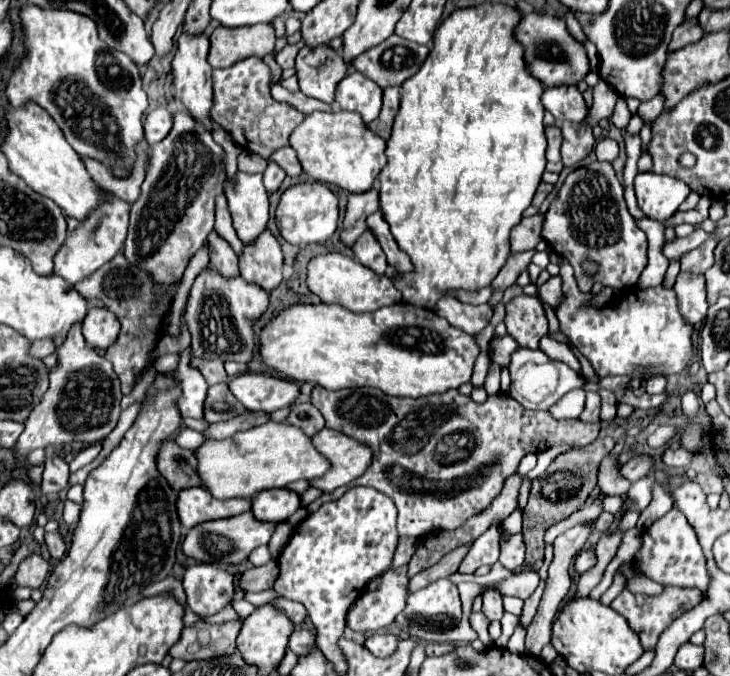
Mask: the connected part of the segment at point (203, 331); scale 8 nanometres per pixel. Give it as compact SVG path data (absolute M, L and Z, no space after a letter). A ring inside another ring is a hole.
M205 268L195 278L187 306L185 306L185 322L191 332L191 358L219 358L223 362L237 360L249 362L253 350L257 348L253 336L253 318L261 316L269 306L269 294L241 276L225 278L213 268Z

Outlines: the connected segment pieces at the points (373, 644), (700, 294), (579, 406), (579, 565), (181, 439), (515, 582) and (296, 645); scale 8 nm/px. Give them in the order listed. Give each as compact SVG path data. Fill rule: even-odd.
M375 632L365 638L365 646L377 658L389 658L397 650L397 636L391 632Z
M679 274L673 290L677 294L679 314L687 324L697 328L707 314L705 278L687 278L687 274Z
M585 390L567 392L549 412L555 418L577 418L585 406Z
M581 550L579 556L575 558L575 570L577 570L579 574L583 574L583 572L587 572L591 566L595 566L595 562L597 562L597 558L595 558L595 552L593 552L593 550Z
M181 430L179 436L175 438L175 442L181 446L181 448L199 448L203 444L203 436L193 432L193 430Z
M523 572L517 576L509 576L507 580L495 582L493 588L499 590L503 596L517 596L521 600L527 600L535 592L537 584L537 572Z
M295 628L295 630L291 632L291 636L289 636L287 648L289 648L291 652L295 652L297 656L301 656L301 654L305 654L305 650L307 650L307 646L309 646L311 642L313 642L311 632L301 630L301 628Z

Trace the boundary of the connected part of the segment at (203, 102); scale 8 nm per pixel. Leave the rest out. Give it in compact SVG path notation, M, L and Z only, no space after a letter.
M183 32L179 36L177 42L177 54L173 58L173 88L175 88L175 98L181 100L185 104L185 108L191 112L191 116L195 120L201 120L203 126L207 126L207 130L211 130L211 120L209 120L209 110L211 110L211 66L207 62L207 52L209 52L209 34L201 32L201 34L187 34Z

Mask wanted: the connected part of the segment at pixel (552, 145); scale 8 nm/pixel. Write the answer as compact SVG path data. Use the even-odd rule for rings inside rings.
M547 126L547 160L559 162L559 148L561 148L561 128L559 126Z

